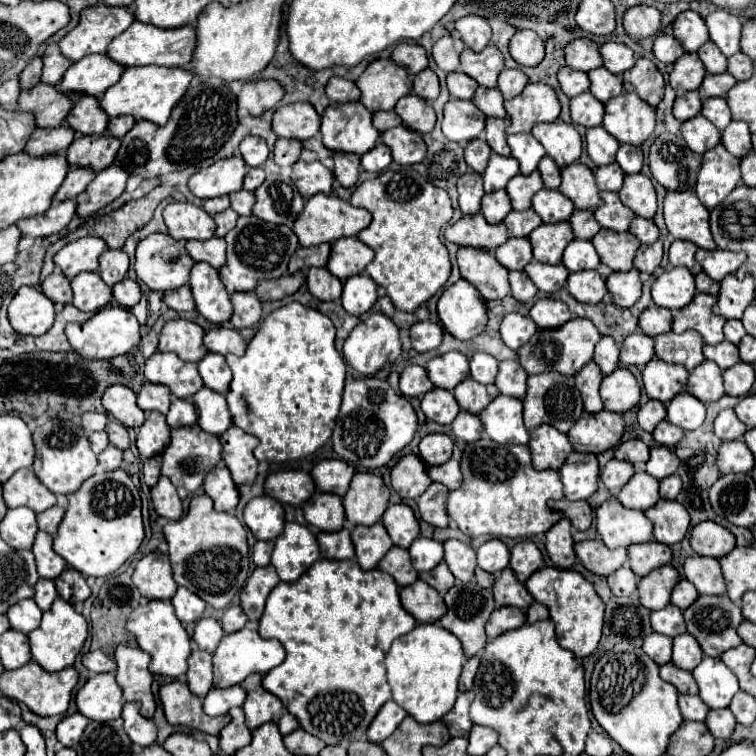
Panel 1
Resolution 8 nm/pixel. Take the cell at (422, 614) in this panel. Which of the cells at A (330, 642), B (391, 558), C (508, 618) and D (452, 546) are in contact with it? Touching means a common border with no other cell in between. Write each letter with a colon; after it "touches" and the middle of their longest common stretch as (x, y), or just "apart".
A: touches (404, 607)
B: touches (409, 585)
C: apart
D: apart

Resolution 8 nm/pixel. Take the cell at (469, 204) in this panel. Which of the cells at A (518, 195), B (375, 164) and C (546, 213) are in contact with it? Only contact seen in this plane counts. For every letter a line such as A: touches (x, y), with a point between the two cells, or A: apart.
A: apart
B: apart
C: apart

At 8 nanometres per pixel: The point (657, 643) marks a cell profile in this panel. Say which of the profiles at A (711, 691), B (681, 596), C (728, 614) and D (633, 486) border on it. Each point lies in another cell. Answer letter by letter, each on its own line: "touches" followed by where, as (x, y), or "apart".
A: apart
B: apart
C: apart
D: apart

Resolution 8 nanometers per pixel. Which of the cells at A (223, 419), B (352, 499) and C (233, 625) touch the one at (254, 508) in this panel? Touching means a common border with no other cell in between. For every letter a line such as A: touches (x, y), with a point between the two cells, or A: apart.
A: apart
B: apart
C: apart

